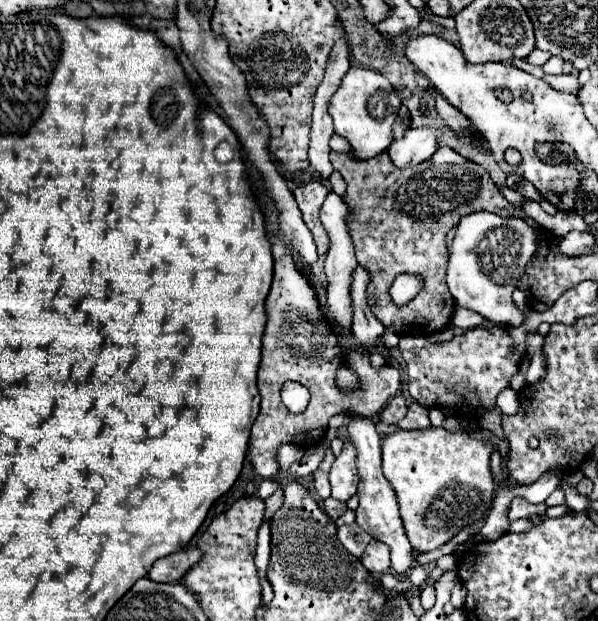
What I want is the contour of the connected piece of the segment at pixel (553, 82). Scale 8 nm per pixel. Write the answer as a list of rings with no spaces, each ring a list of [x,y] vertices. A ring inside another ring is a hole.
[[[561,74],[561,76],[543,76],[543,80],[551,86],[551,88],[555,88],[555,90],[559,90],[559,92],[569,92],[569,94],[577,94],[577,90],[579,90],[579,80],[575,78],[575,76],[565,76],[565,74]]]

